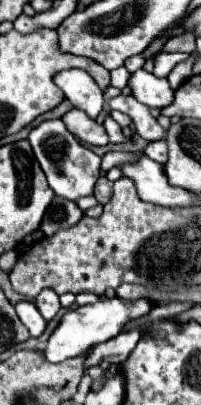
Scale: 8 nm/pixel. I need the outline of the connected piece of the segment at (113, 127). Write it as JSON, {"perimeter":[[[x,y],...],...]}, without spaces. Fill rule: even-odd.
{"perimeter":[[[107,117],[103,125],[105,125],[107,133],[109,133],[111,143],[127,143],[127,141],[129,141],[129,137],[125,137],[125,135],[123,135],[123,129],[121,129],[121,127],[111,119],[111,117]]]}

